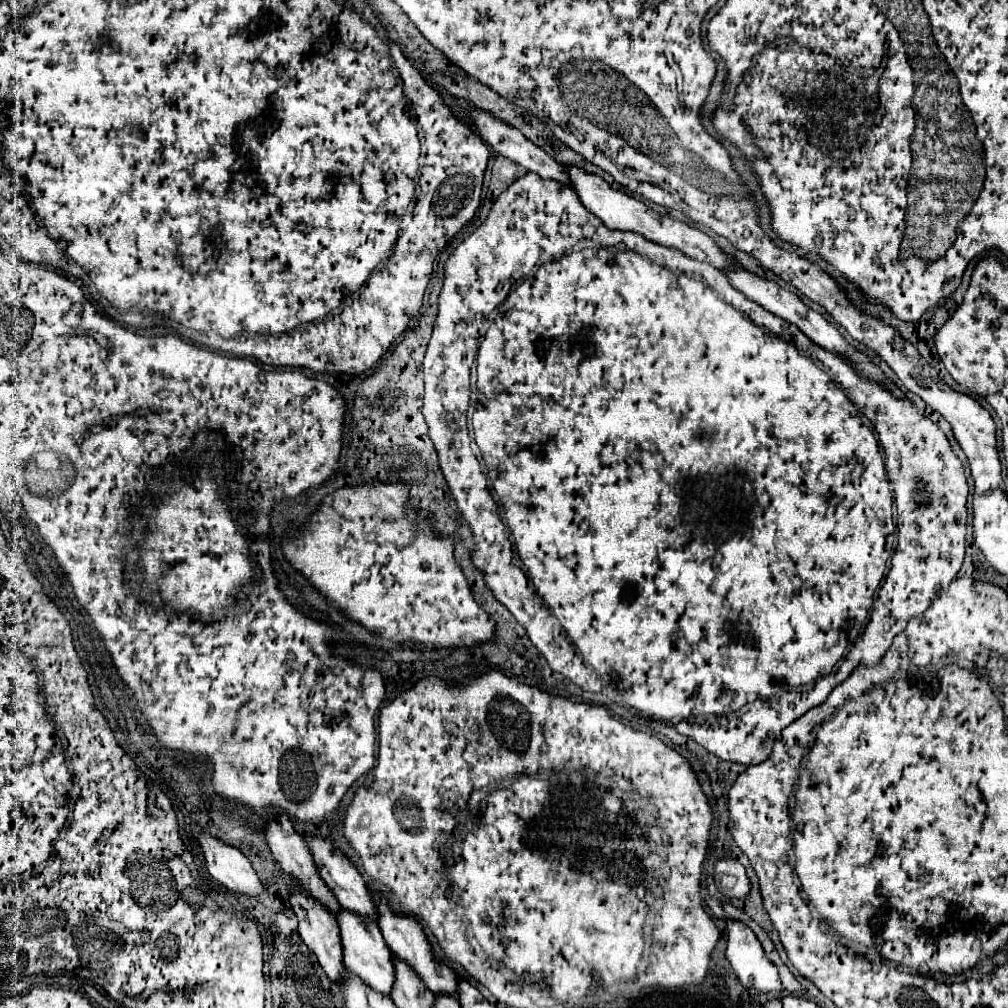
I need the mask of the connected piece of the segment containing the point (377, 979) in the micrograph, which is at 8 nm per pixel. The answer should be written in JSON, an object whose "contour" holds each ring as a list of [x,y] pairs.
{"contour":[[[338,910],[338,926],[340,926],[340,938],[342,938],[342,958],[346,970],[352,974],[358,974],[370,988],[378,990],[380,994],[390,994],[394,984],[394,964],[392,964],[392,952],[386,946],[378,924],[374,924],[370,918],[364,918],[360,914],[354,914],[350,910]]]}

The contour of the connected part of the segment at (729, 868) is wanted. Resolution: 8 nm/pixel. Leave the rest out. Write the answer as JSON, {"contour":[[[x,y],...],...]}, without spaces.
{"contour":[[[722,858],[714,866],[714,884],[728,900],[742,900],[750,892],[750,880],[738,860]]]}

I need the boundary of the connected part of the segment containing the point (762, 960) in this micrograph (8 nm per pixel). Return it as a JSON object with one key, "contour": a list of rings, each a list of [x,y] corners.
{"contour":[[[726,920],[726,934],[726,960],[730,962],[738,980],[748,990],[770,994],[782,992],[778,970],[766,958],[754,932],[738,920]]]}

